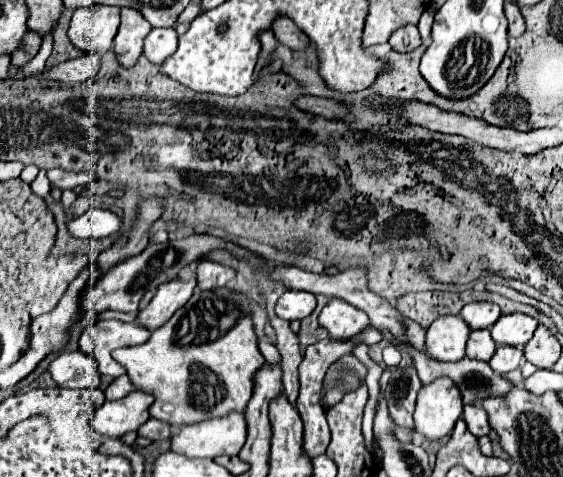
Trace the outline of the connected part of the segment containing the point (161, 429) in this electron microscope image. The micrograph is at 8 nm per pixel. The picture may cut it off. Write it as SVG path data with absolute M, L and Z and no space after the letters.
M149 418L141 428L139 428L139 436L145 436L145 438L151 438L151 440L167 440L171 436L171 426L161 422L161 420L155 420L155 418Z

